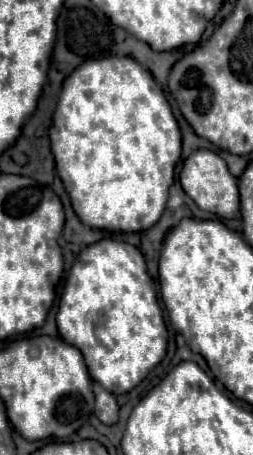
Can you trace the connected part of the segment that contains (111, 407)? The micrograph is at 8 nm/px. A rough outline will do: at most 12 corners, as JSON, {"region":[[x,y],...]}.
{"region":[[93,384],[95,416],[111,426],[119,406],[101,384]]}

